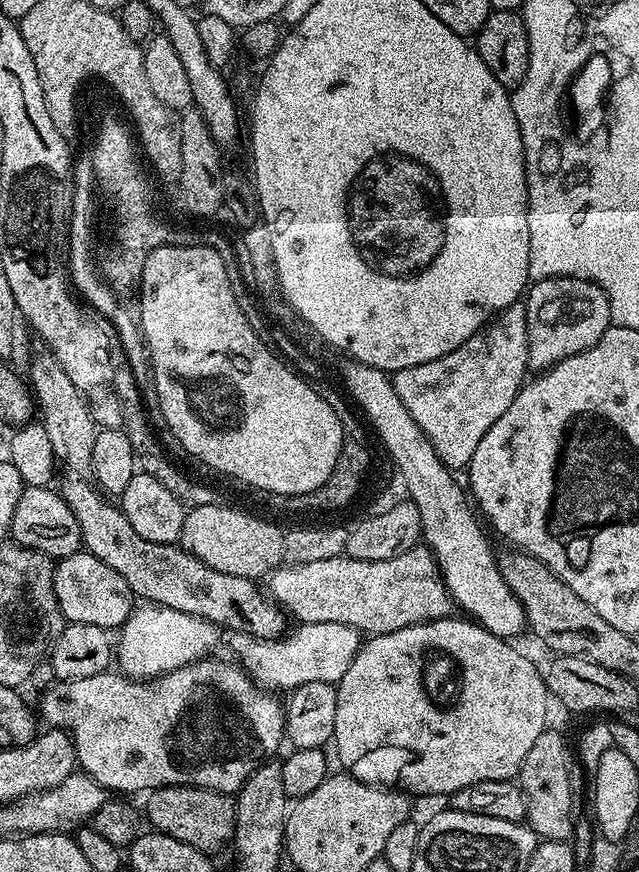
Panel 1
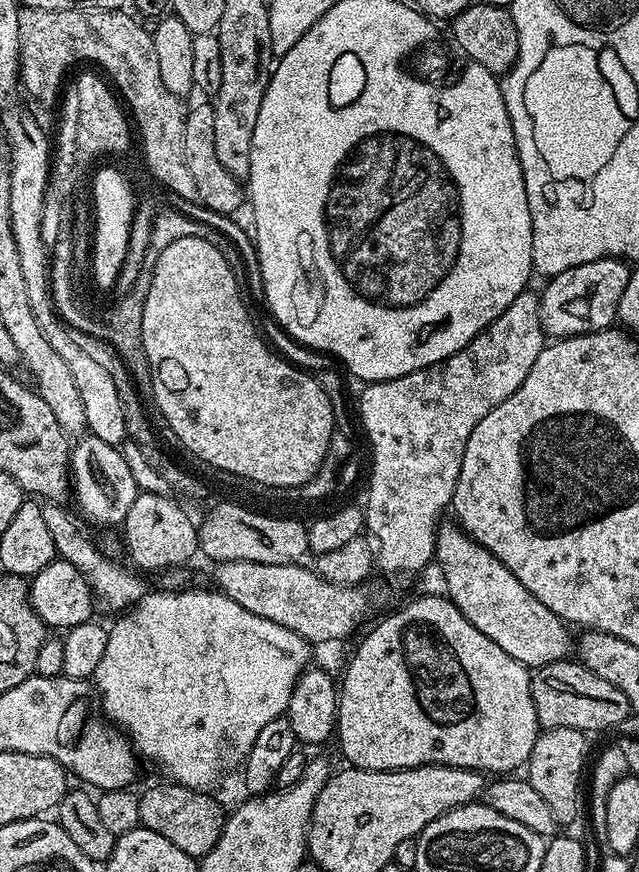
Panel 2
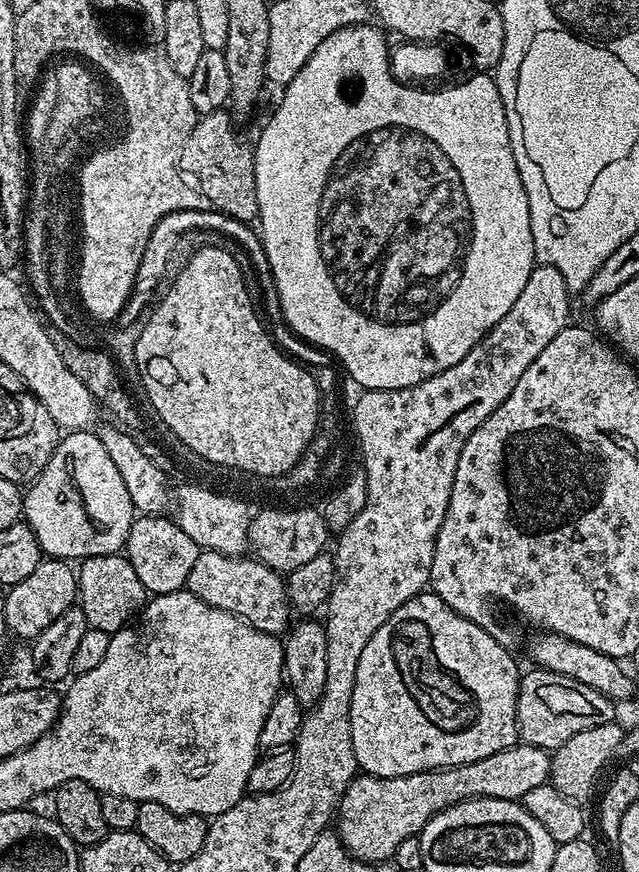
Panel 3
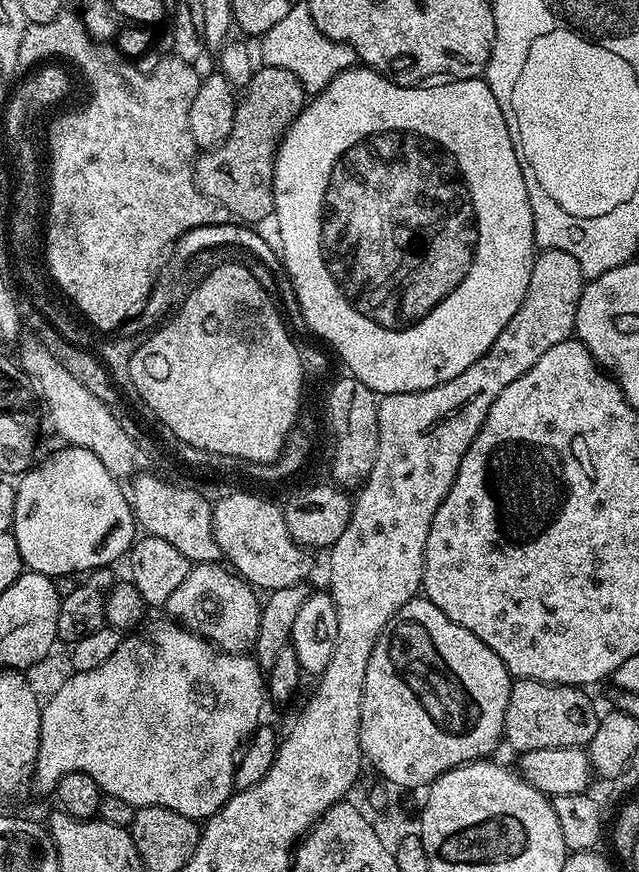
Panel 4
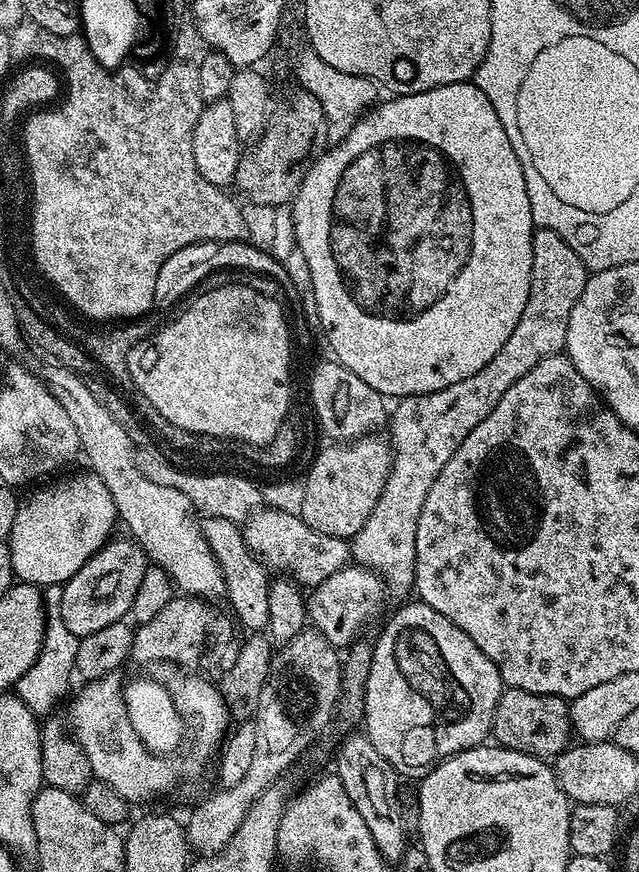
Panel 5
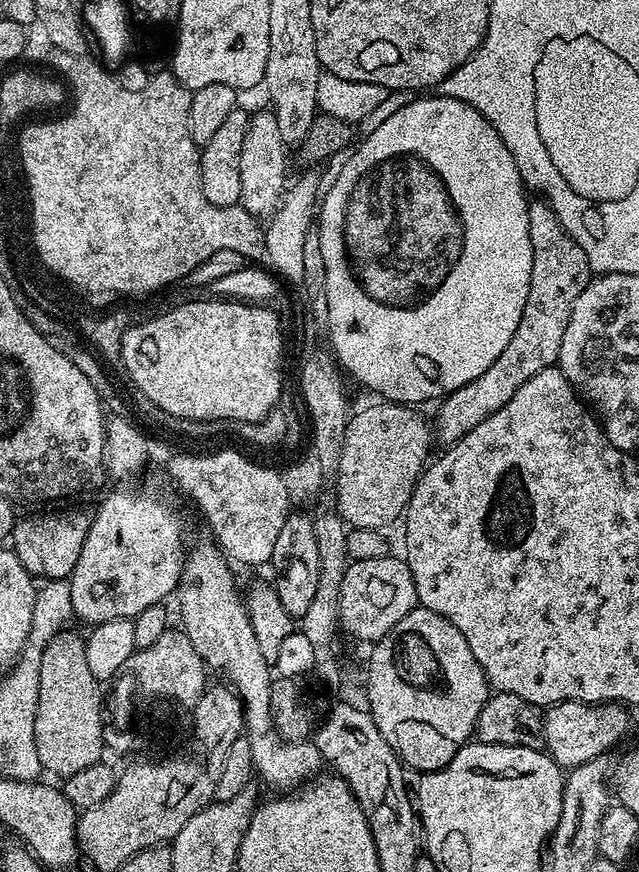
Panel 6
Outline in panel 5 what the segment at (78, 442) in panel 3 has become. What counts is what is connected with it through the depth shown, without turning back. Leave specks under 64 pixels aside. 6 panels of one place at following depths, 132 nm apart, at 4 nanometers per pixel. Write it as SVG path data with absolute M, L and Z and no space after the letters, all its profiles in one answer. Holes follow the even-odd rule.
M87 475L68 476L57 484L45 483L40 486L45 488L21 503L14 530L6 541L12 575L17 581L37 586L65 585L115 533L112 531L118 528L118 517L114 498L110 498L102 478Z

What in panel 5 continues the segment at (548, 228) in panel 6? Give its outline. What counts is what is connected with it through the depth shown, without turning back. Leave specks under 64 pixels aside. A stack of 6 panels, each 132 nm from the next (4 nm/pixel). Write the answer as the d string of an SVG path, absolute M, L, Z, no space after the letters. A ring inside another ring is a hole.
M536 228L532 234L532 269L530 270L530 294L526 302L526 310L522 310L522 318L518 318L518 326L514 326L514 334L510 334L510 338L506 338L506 346L502 346L502 350L498 350L498 354L494 354L494 358L490 358L490 362L486 362L486 366L482 366L482 370L478 370L478 374L470 374L470 378L462 378L462 382L454 382L454 386L446 386L446 390L438 390L430 394L422 394L421 396L403 397L397 403L400 405L391 409L390 428L392 424L392 436L390 435L390 443L392 445L392 465L390 466L390 474L386 478L386 486L382 486L382 494L378 498L378 502L374 502L374 510L370 510L370 518L366 518L366 526L362 526L362 530L358 530L358 534L351 537L350 540L351 559L357 565L371 568L373 572L378 573L381 580L391 591L392 588L396 592L411 593L413 591L416 583L416 547L414 546L414 538L418 534L418 514L422 514L422 505L426 502L426 494L430 494L430 486L434 486L434 478L438 478L438 474L442 474L442 466L446 466L446 462L450 462L450 458L454 458L454 450L458 450L458 446L462 446L462 442L466 442L466 434L470 434L470 430L474 430L474 426L478 426L478 422L482 422L482 418L486 418L486 414L490 414L490 410L494 410L494 406L498 406L502 394L506 394L506 390L510 390L510 386L514 386L514 382L518 382L518 378L522 378L522 374L530 374L530 370L534 370L534 366L538 366L538 362L542 362L542 358L558 356L565 351L564 343L566 342L566 330L570 326L570 310L574 310L574 302L578 302L578 298L582 298L582 290L586 286L589 275L588 267L582 262L582 258L578 258L578 254L574 254L574 250L570 250L568 243L558 233L554 230Z

